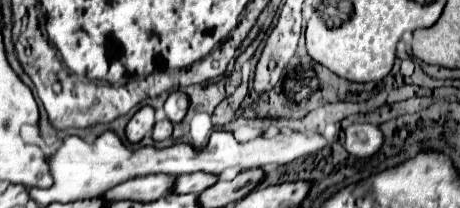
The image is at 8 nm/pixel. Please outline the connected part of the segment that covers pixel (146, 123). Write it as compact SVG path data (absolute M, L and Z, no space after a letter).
M143 106L129 120L129 124L127 124L127 138L131 142L139 142L147 134L151 134L153 124L155 124L155 108L153 106Z

